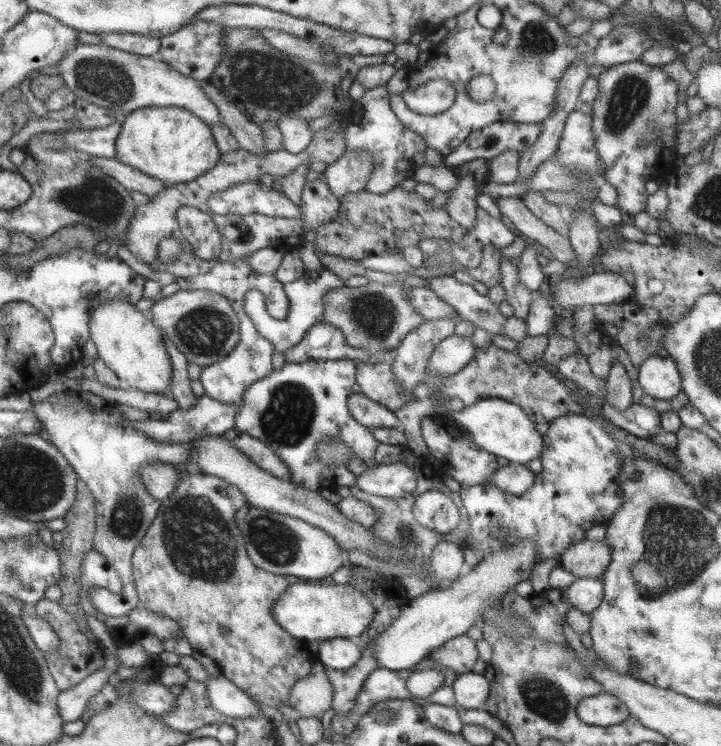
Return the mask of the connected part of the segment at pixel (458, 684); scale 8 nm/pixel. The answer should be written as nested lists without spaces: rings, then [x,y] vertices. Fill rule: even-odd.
[[[472,672],[460,673],[453,683],[455,700],[460,706],[470,709],[481,709],[490,692],[488,680]]]

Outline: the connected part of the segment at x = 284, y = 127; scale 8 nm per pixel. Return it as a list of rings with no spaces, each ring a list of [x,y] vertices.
[[[284,115],[276,124],[283,135],[283,149],[290,152],[292,156],[306,151],[312,143],[314,133],[309,122]]]

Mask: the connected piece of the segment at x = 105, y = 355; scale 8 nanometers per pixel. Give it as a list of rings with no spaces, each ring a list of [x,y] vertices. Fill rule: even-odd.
[[[108,299],[92,311],[92,315],[90,315],[90,334],[92,342],[96,345],[99,358],[115,372],[119,380],[127,380],[129,384],[145,393],[171,394],[172,364],[170,354],[168,354],[160,328],[154,325],[147,312],[138,311],[133,303],[124,299]]]

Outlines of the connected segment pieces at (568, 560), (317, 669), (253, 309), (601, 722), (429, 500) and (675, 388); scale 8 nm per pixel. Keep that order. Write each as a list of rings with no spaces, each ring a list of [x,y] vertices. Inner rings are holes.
[[[586,538],[572,544],[559,558],[559,565],[576,578],[599,578],[610,564],[610,546],[606,541]]]
[[[318,660],[312,666],[310,673],[294,684],[290,691],[290,706],[298,710],[302,717],[316,716],[321,718],[326,712],[330,710],[333,703],[333,687],[326,677],[325,668]]]
[[[324,267],[314,271],[306,271],[304,275],[298,277],[294,282],[286,283],[283,286],[289,299],[288,313],[283,320],[273,318],[268,314],[262,292],[254,289],[245,294],[245,313],[252,319],[258,332],[274,345],[273,369],[282,368],[284,363],[286,363],[284,351],[296,346],[306,336],[311,326],[324,320],[324,297],[326,297],[326,293],[330,289],[338,288],[345,284],[342,278],[338,278],[334,272]]]
[[[608,692],[582,698],[576,712],[582,722],[593,727],[621,726],[630,714],[628,706],[618,696]]]
[[[438,490],[420,493],[413,504],[418,523],[438,533],[448,533],[460,523],[459,508],[453,498]]]
[[[654,355],[646,358],[638,369],[638,383],[646,394],[670,400],[682,391],[682,373],[672,358]]]

